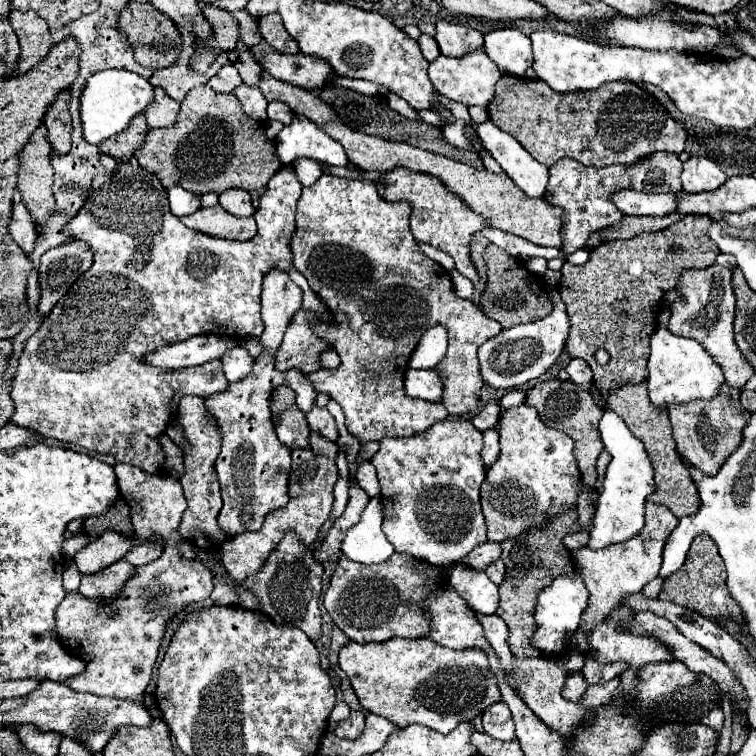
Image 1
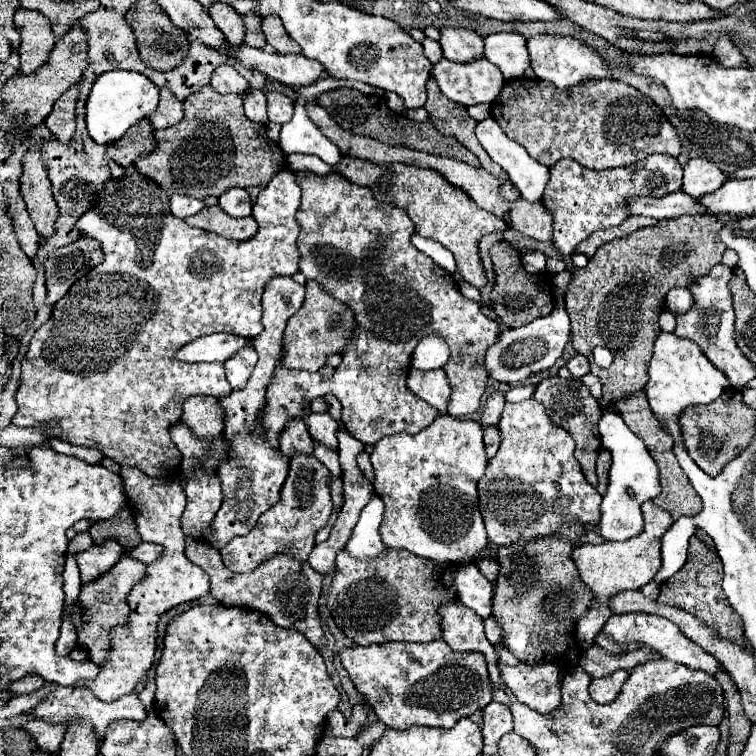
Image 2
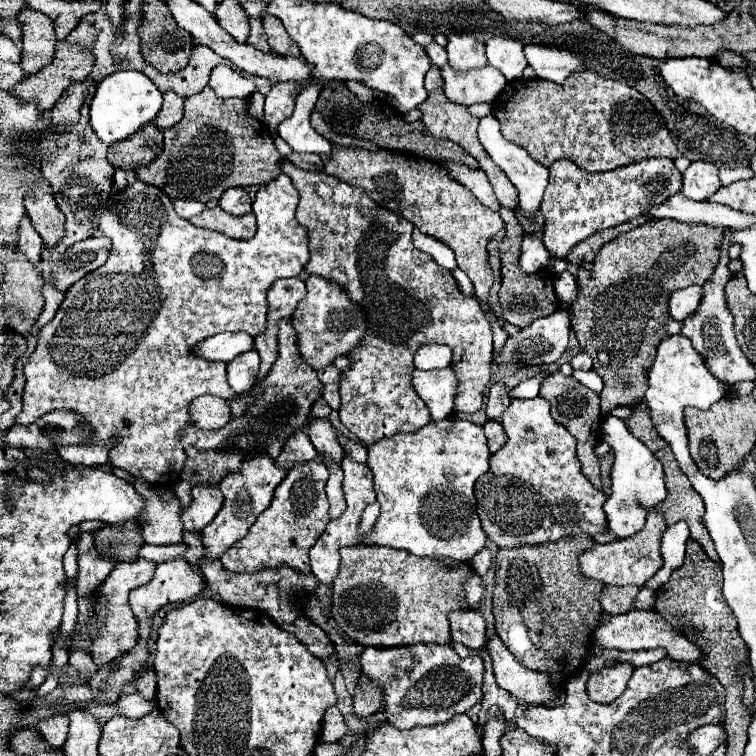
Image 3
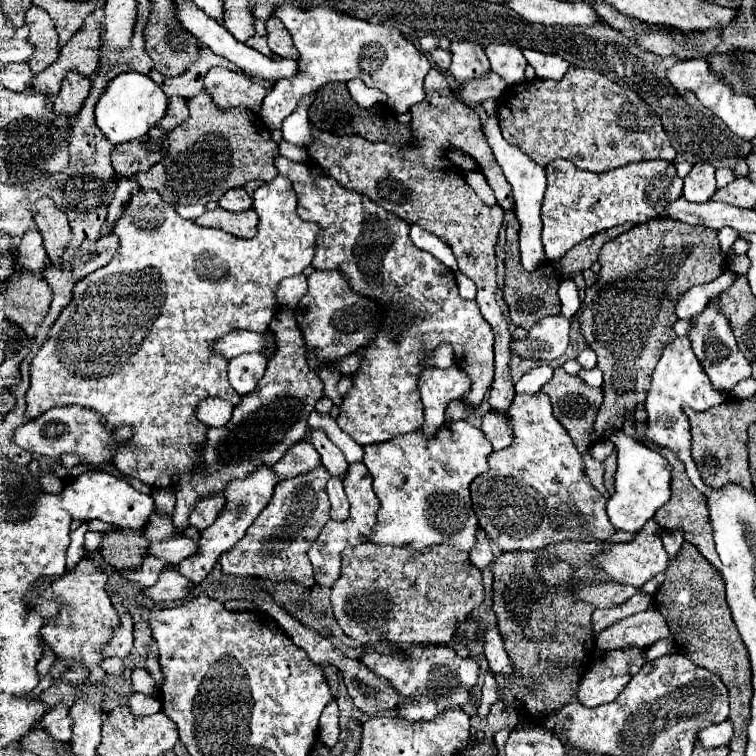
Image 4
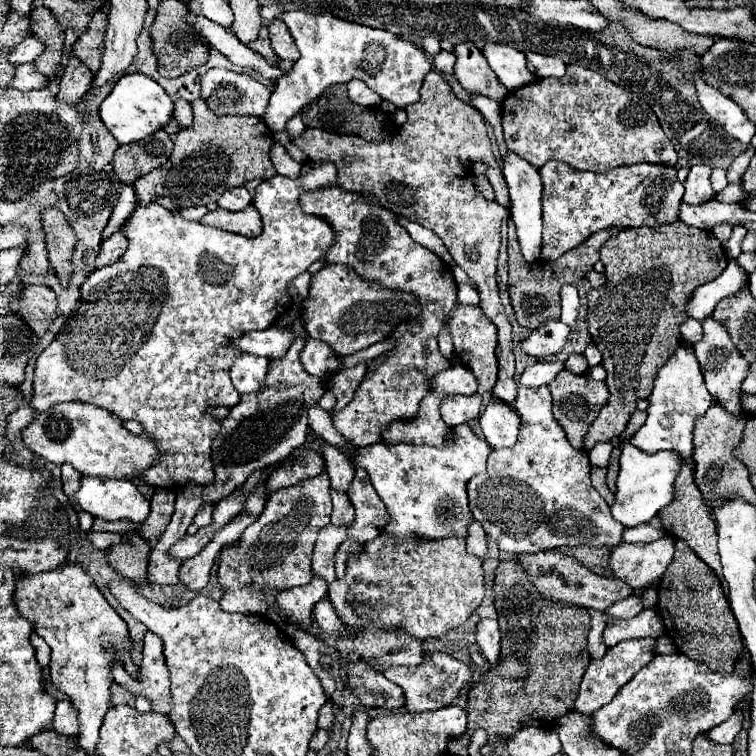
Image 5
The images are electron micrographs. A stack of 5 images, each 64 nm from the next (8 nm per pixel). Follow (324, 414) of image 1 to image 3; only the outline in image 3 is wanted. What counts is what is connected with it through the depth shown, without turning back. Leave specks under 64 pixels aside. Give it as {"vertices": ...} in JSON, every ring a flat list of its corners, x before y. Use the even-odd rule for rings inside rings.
{"vertices":[[326,418,310,420,308,436,322,456,332,456,332,460,336,460,340,464,340,456,344,456,344,450,340,446,340,442,336,440,336,430,330,420,326,420]]}

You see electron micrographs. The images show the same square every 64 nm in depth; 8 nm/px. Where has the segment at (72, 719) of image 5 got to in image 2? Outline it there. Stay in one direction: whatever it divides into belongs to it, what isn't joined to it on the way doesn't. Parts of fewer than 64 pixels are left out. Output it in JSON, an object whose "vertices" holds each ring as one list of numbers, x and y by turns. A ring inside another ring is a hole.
{"vertices":[[30,720,24,730,30,734,32,742,48,752,48,754,56,754,58,748,60,748,60,742,64,738,64,732,66,728,60,728,60,726,52,726,52,724,44,724,42,720]]}

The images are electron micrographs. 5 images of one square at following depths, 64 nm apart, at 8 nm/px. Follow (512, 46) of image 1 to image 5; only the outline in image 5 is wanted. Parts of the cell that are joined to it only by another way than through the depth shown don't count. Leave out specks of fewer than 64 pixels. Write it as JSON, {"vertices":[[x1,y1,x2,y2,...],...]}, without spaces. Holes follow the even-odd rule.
{"vertices":[[486,44,482,52,498,80,508,90,516,90,534,80,534,76,526,68,526,56,520,50,508,44]]}

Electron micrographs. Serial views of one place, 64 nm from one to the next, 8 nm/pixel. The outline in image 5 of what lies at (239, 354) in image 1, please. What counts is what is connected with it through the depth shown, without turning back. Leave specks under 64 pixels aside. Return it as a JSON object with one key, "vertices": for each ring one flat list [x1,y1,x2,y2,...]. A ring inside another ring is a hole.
{"vertices":[[240,354,230,366,230,378,240,394,258,392,268,370,268,360,252,354]]}

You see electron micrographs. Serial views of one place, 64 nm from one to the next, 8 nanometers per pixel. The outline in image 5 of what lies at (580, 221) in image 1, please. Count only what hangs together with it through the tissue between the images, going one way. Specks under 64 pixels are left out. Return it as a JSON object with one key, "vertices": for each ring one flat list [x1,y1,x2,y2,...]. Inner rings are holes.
{"vertices":[[550,160,540,170,544,182,542,216,544,216,544,244,542,258,556,260,564,252,576,248,594,232,604,228,636,228,676,222,676,208,682,202,684,186,676,178,676,168,668,164,632,164,620,166,604,174,574,170,566,162]]}

